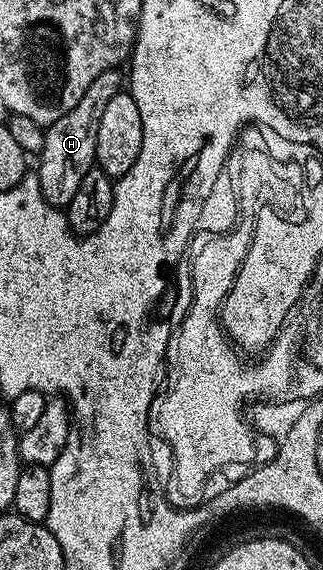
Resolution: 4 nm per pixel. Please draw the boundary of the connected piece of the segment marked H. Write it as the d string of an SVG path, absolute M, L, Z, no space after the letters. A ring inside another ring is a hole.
M119 69L102 72L102 76L97 76L90 83L90 88L86 88L82 100L78 100L78 104L74 104L74 108L70 108L70 112L66 112L66 116L62 116L57 122L45 129L44 147L38 155L40 167L34 170L34 177L40 181L40 197L46 199L52 206L67 208L70 200L74 200L74 192L78 192L78 184L82 184L82 176L86 176L86 172L93 169L96 161L98 120L102 120L102 112L106 112L106 104L110 104L110 100L114 100L114 96L121 93L122 74L120 78L120 73Z

